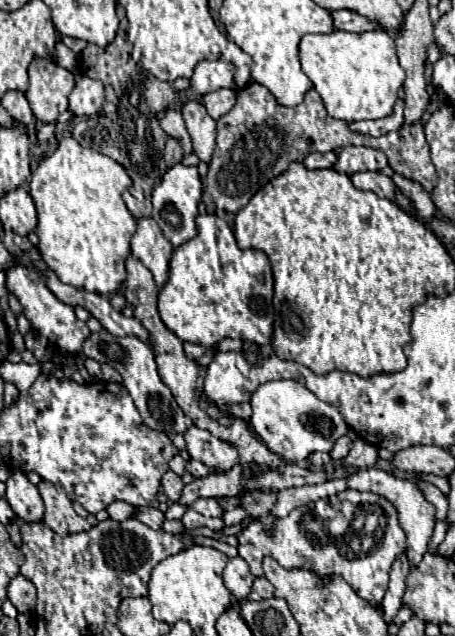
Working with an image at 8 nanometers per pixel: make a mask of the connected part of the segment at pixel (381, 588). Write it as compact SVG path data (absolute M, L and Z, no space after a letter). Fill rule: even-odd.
M345 490L329 498L321 498L299 510L287 514L287 518L275 518L271 530L263 522L255 520L239 534L239 556L249 564L253 576L263 576L261 560L265 556L275 558L283 568L303 568L319 576L319 586L327 586L329 576L341 576L359 598L379 608L395 558L405 552L405 532L399 526L395 506L379 494Z

